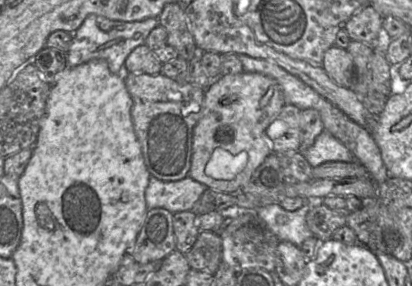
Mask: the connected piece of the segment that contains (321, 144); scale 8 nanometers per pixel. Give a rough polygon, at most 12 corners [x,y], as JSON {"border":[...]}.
{"border":[[326,129],[302,154],[313,168],[356,160]]}

